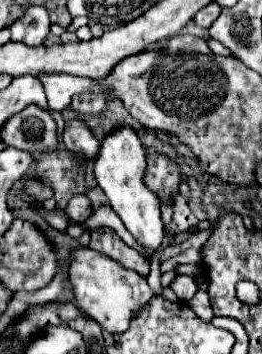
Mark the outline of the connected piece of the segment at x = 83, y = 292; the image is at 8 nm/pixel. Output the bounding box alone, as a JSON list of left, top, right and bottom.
[70,248,154,334]

